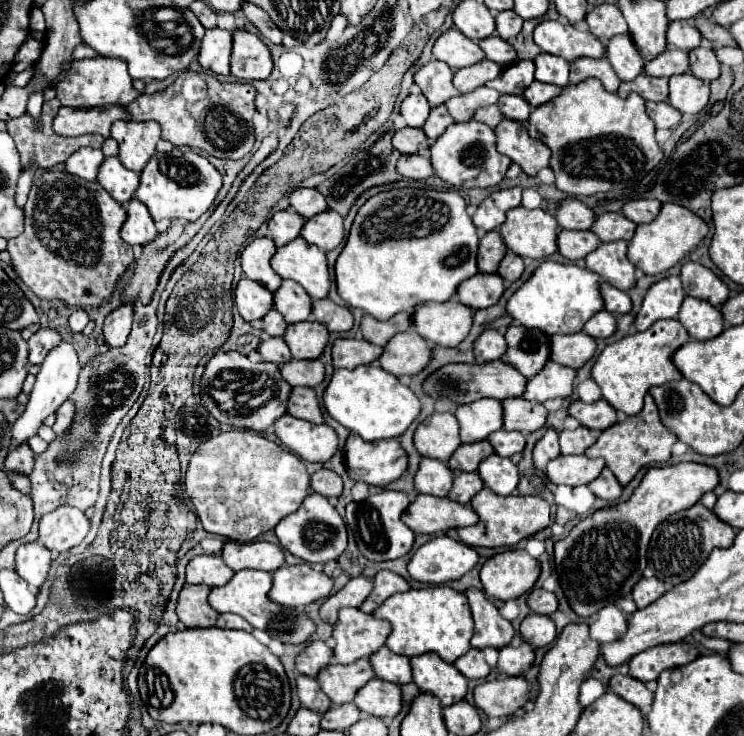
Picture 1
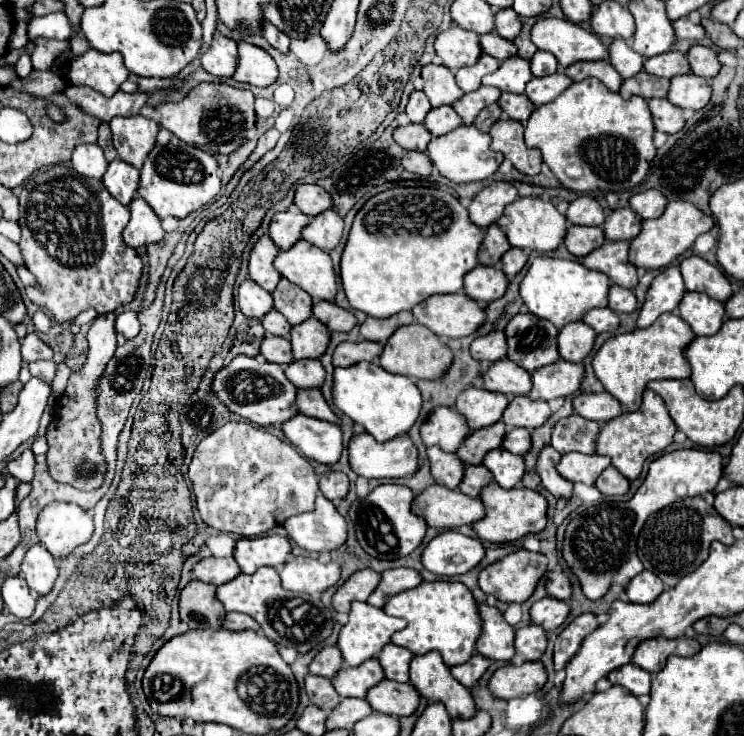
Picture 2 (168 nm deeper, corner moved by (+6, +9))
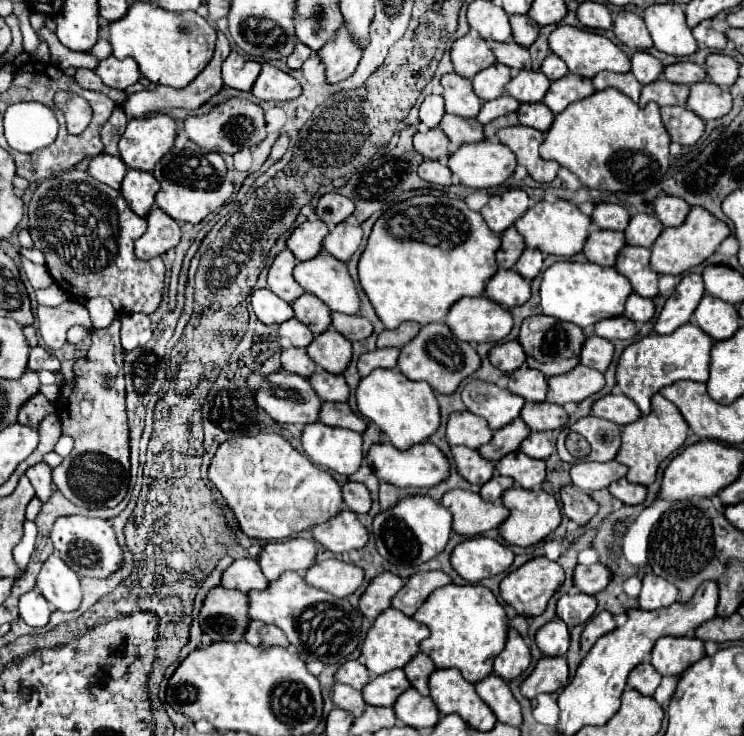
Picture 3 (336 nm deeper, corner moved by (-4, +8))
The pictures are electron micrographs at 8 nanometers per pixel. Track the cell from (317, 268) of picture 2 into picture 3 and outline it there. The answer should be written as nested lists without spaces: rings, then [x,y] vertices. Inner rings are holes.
[[[328,253],[316,255],[312,261],[302,261],[294,267],[294,279],[312,295],[316,295],[320,301],[324,301],[330,311],[344,313],[344,315],[358,315],[360,311],[360,295],[358,289],[346,269],[346,265],[338,259],[334,259]]]

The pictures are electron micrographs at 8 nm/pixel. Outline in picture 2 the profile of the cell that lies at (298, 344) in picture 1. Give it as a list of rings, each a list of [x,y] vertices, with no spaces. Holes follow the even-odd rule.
[[[310,316],[308,320],[292,328],[290,342],[296,360],[320,358],[326,352],[326,346],[330,342],[330,330],[324,324],[320,324],[320,320]]]

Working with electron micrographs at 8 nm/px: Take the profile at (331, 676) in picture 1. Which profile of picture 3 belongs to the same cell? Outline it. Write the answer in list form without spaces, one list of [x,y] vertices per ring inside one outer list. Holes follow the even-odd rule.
[[[394,669],[390,673],[384,673],[382,677],[374,677],[364,689],[364,701],[374,707],[392,707],[396,699],[402,695],[402,691],[410,689],[410,681],[406,679],[406,673],[402,669]]]

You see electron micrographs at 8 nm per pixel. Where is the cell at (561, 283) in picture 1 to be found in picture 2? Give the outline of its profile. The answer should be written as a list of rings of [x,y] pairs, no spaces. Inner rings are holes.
[[[538,256],[520,282],[520,296],[530,314],[556,324],[556,328],[564,328],[570,322],[582,320],[584,312],[592,308],[604,308],[608,304],[608,288],[610,278],[606,274],[588,270],[580,262]]]

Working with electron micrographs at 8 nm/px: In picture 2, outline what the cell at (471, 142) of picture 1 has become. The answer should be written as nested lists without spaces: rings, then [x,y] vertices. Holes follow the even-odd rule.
[[[462,124],[460,128],[448,132],[446,136],[432,138],[428,144],[428,156],[442,176],[446,176],[448,180],[458,182],[458,184],[460,182],[478,182],[478,180],[492,176],[504,160],[504,156],[500,152],[490,150],[490,134],[480,132],[474,124],[470,124],[470,126]]]

